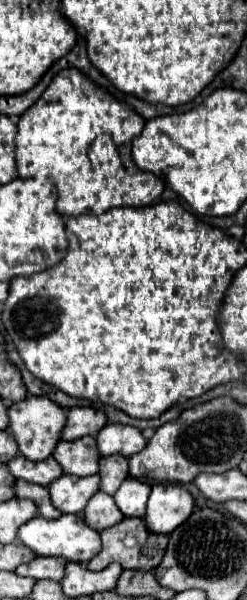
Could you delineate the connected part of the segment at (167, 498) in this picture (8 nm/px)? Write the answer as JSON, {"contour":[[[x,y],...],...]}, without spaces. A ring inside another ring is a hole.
{"contour":[[[154,485],[148,499],[146,525],[152,533],[172,533],[192,515],[194,507],[196,499],[182,485]]]}

